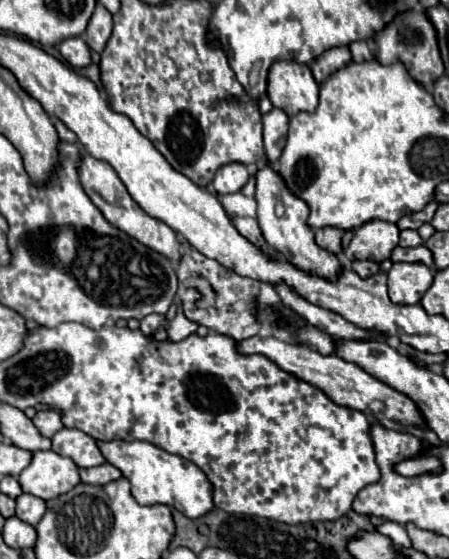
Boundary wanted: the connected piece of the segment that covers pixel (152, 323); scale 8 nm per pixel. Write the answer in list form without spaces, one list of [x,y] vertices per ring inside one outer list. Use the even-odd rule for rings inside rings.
[[[147,314],[147,318],[141,320],[141,332],[143,334],[153,334],[159,326],[169,326],[165,316],[161,316],[161,314]]]

